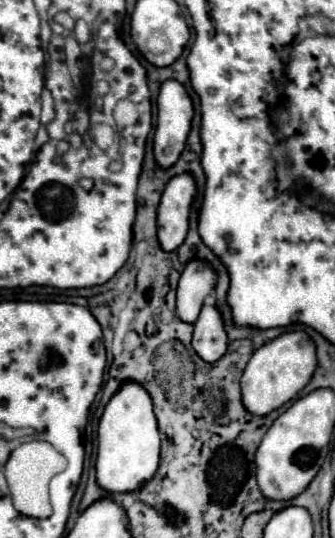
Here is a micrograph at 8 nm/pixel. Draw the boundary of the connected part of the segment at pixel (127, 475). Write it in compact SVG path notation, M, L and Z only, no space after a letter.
M126 381L118 393L108 401L98 425L98 457L96 479L98 485L110 493L126 493L142 487L158 469L160 433L152 409L152 397L134 381Z

